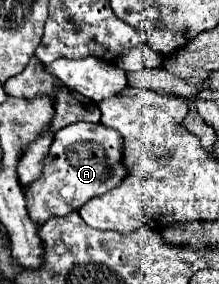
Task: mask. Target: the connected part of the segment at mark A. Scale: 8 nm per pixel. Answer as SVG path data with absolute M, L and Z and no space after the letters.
M73 123L57 131L51 151L45 159L43 175L27 189L27 209L35 223L43 225L55 215L79 211L89 199L99 197L117 187L127 177L123 165L123 139L101 123Z

